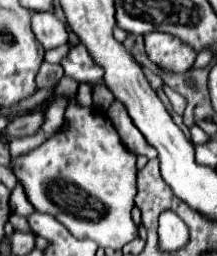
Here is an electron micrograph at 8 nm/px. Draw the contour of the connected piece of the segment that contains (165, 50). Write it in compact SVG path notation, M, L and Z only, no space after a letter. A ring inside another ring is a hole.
M149 33L145 35L147 55L153 63L167 71L187 71L195 63L195 49L189 49L185 41L169 37L169 33Z

